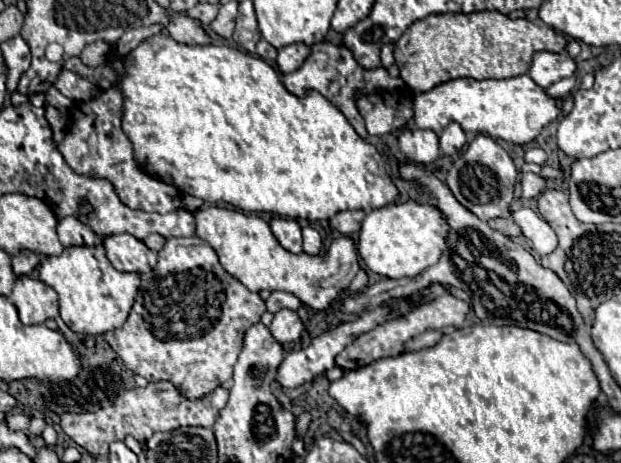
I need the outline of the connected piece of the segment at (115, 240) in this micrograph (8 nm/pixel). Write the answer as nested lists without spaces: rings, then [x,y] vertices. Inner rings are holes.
[[[129,233],[109,235],[103,239],[107,259],[119,271],[149,273],[157,265],[157,253]]]

